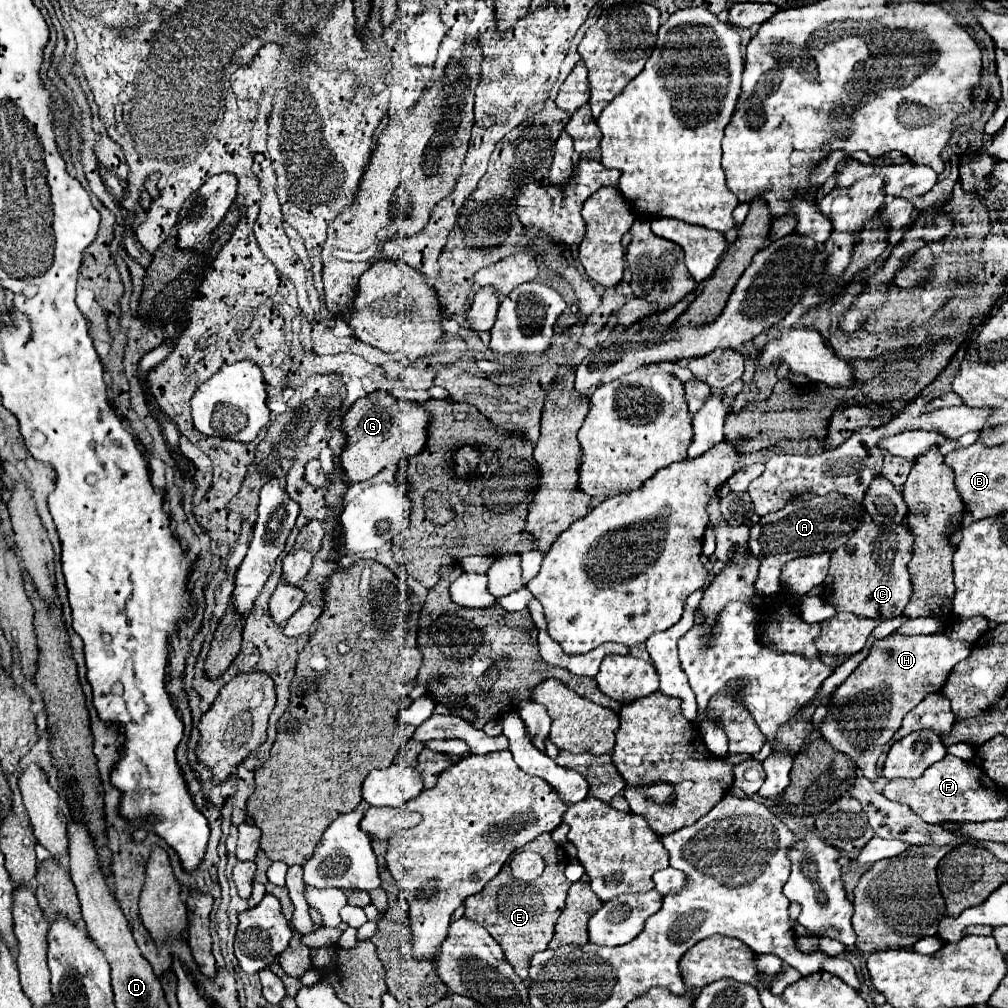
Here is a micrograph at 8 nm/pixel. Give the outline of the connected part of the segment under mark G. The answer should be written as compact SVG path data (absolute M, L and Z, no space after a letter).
M385 390L359 398L343 418L343 432L349 442L341 454L341 464L347 482L363 482L385 466L419 454L427 446L429 420L431 414L419 402L401 402Z

